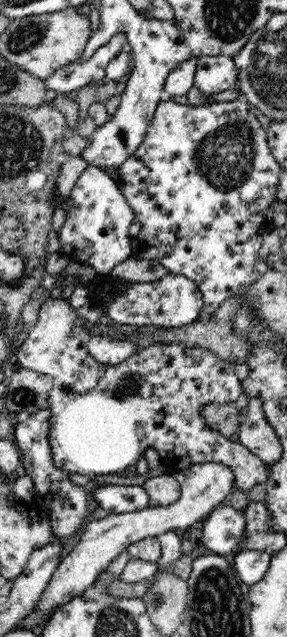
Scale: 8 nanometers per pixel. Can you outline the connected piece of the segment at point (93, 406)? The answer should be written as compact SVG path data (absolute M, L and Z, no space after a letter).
M49 299L47 303L41 305L37 321L34 326L29 329L29 333L23 343L17 348L16 357L21 367L27 368L33 371L38 371L42 374L49 374L53 378L54 386L50 391L48 402L51 417L49 419L49 442L51 445L51 456L53 456L53 464L61 470L68 471L70 473L80 473L81 475L111 475L112 473L120 474L129 466L136 465L137 461L144 457L145 451L149 447L153 447L159 455L159 459L163 466L169 471L182 470L185 467L189 467L197 463L209 463L211 461L215 463L222 463L231 469L236 482L236 487L243 491L249 491L255 484L263 483L267 481L270 474L270 465L261 461L252 451L245 448L240 444L233 444L229 438L213 428L210 428L205 424L205 418L201 416L201 411L208 406L224 406L231 401L237 401L239 395L242 392L242 381L237 378L235 374L235 368L233 364L221 360L219 356L213 352L205 350L205 348L199 347L185 347L185 344L181 342L171 342L170 344L151 344L144 347L142 350L130 355L117 365L110 366L104 363L99 363L95 360L91 354L87 345L89 343L91 333L94 333L94 328L87 327L87 321L81 317L77 318L73 308L68 301L61 301L58 299Z

